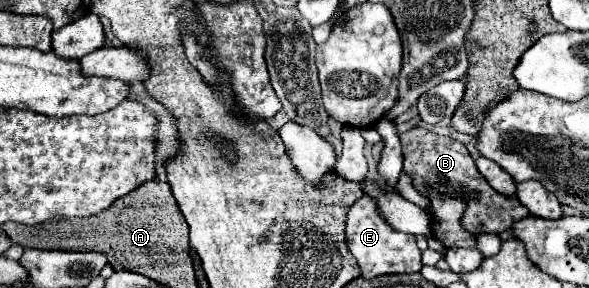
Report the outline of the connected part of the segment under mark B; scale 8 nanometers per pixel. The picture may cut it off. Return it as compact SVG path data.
M415 127L403 133L401 143L403 143L403 157L405 157L403 171L413 177L413 187L425 197L429 197L431 191L435 191L445 197L463 199L467 209L461 217L461 225L465 225L469 233L477 233L477 235L479 233L503 233L513 223L529 215L527 207L523 207L517 197L501 195L493 191L489 183L485 183L469 151L459 141Z

